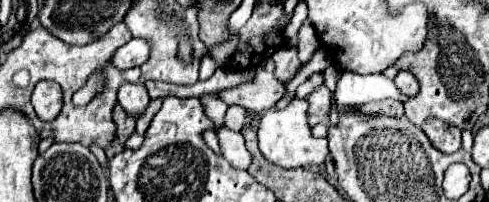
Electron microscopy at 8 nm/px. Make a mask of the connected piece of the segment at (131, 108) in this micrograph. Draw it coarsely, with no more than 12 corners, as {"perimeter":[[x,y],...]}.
{"perimeter":[[125,83],[119,89],[119,103],[133,119],[149,105],[143,83]]}

